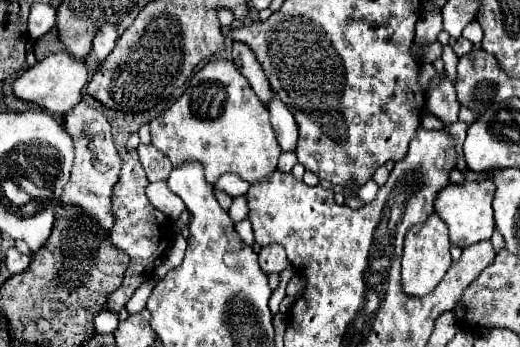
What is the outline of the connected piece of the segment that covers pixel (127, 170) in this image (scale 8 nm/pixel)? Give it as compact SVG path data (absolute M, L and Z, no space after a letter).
M135 148L127 150L127 154L125 154L121 164L123 166L121 166L121 172L119 172L119 180L113 186L113 198L111 198L115 224L109 230L109 240L111 240L111 244L115 248L127 252L131 262L129 262L129 268L125 272L123 284L115 292L111 292L107 296L107 300L105 300L105 304L103 304L103 310L109 310L109 312L119 312L125 306L125 302L131 298L131 294L143 282L147 282L153 276L155 260L159 256L163 256L165 250L171 244L171 222L161 212L155 214L155 208L151 206L151 202L145 196L145 188L147 188L149 180L145 176L145 170L143 170L143 164L139 160L137 150Z

